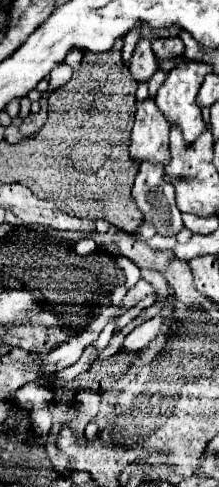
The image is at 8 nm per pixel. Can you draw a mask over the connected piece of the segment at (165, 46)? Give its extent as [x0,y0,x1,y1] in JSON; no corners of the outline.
[152,38,184,60]

